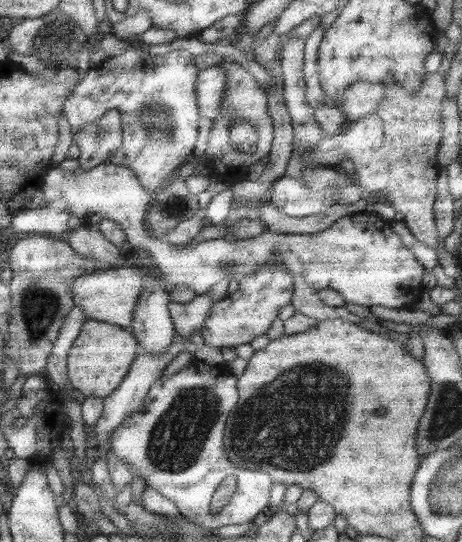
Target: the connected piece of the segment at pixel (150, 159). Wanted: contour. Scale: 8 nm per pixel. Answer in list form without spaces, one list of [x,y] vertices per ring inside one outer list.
[[[138,41],[136,48],[126,50],[118,56],[108,57],[100,66],[90,68],[66,100],[63,113],[75,135],[85,123],[102,117],[109,109],[117,109],[121,115],[123,142],[105,162],[131,169],[153,200],[155,191],[172,175],[172,171],[180,167],[180,163],[184,163],[184,159],[195,146],[200,119],[195,88],[199,69],[192,60],[193,55],[186,50],[174,50],[156,56],[143,51],[142,47],[148,48],[146,44]]]

